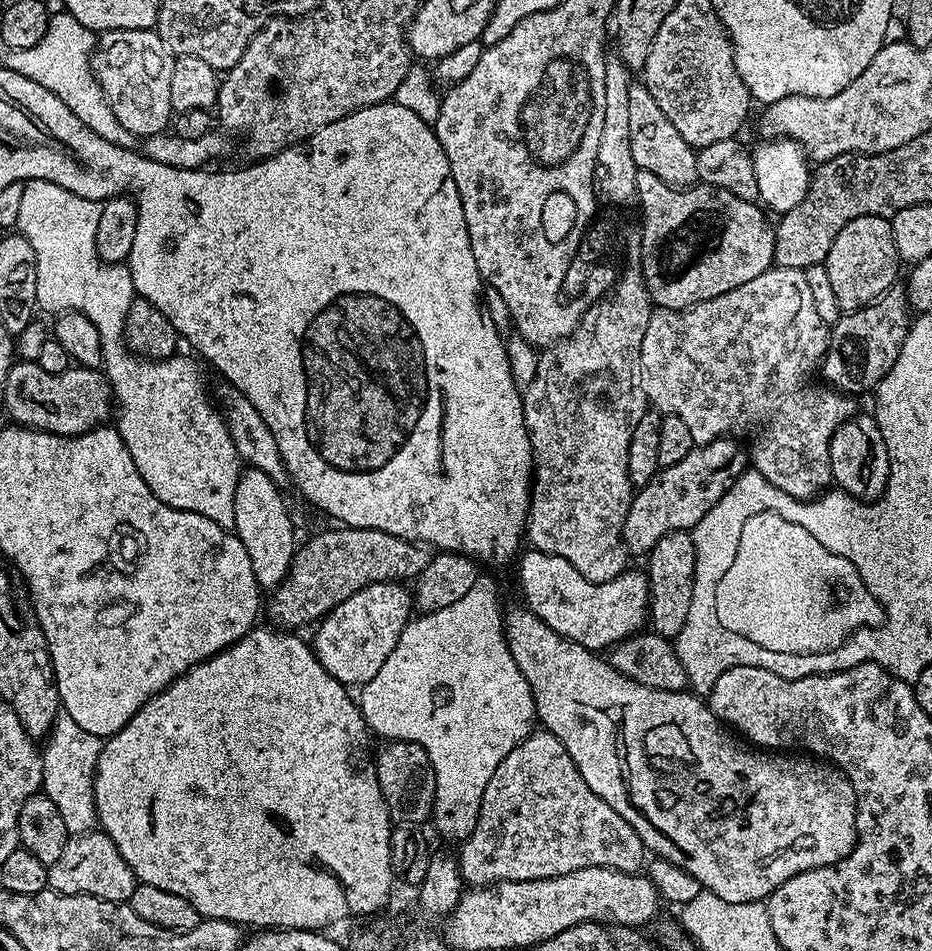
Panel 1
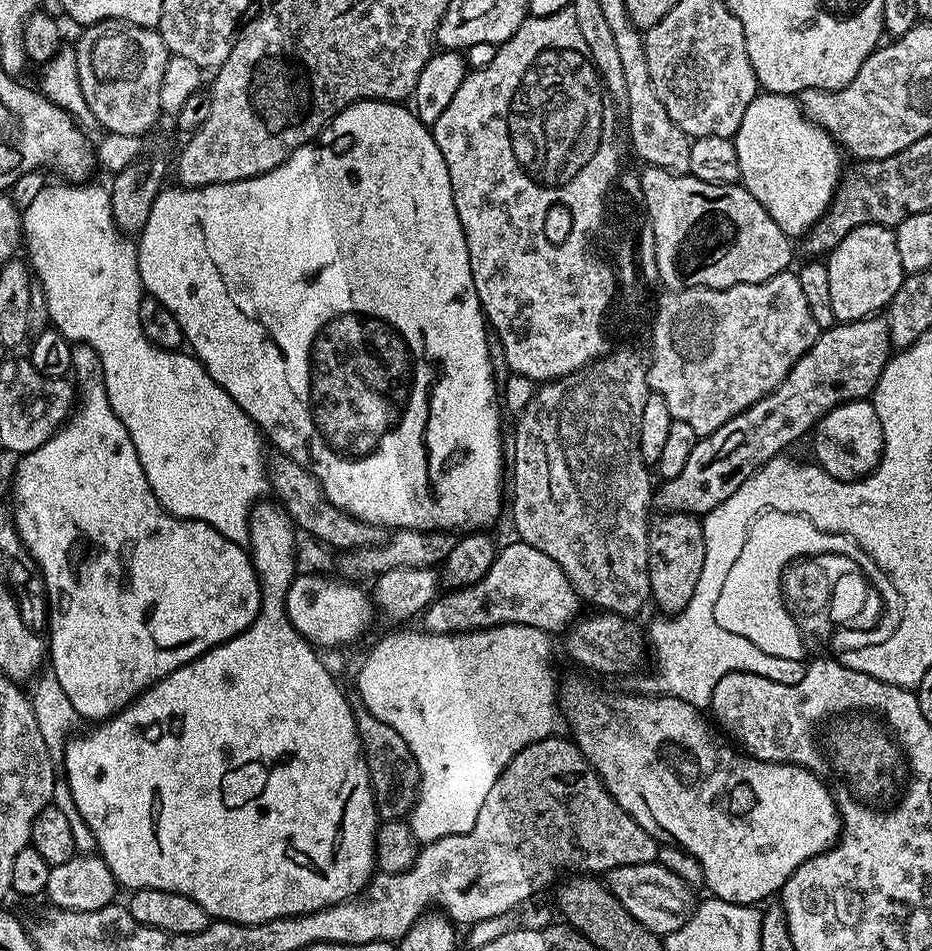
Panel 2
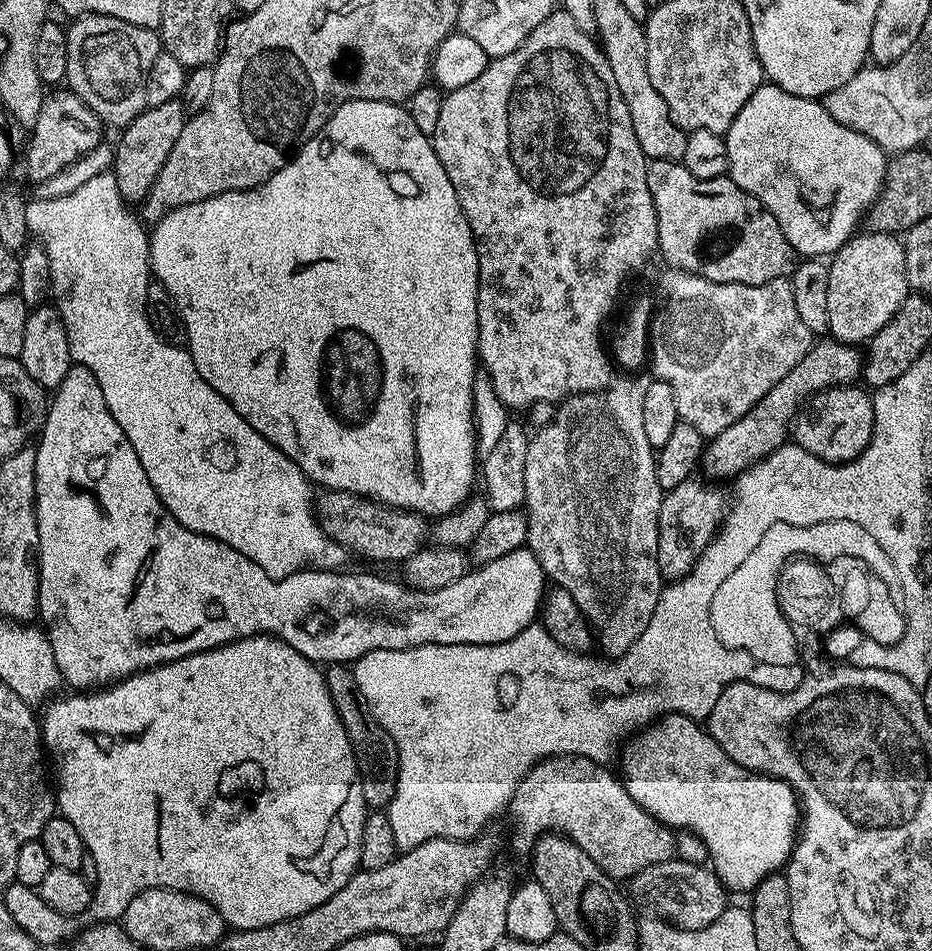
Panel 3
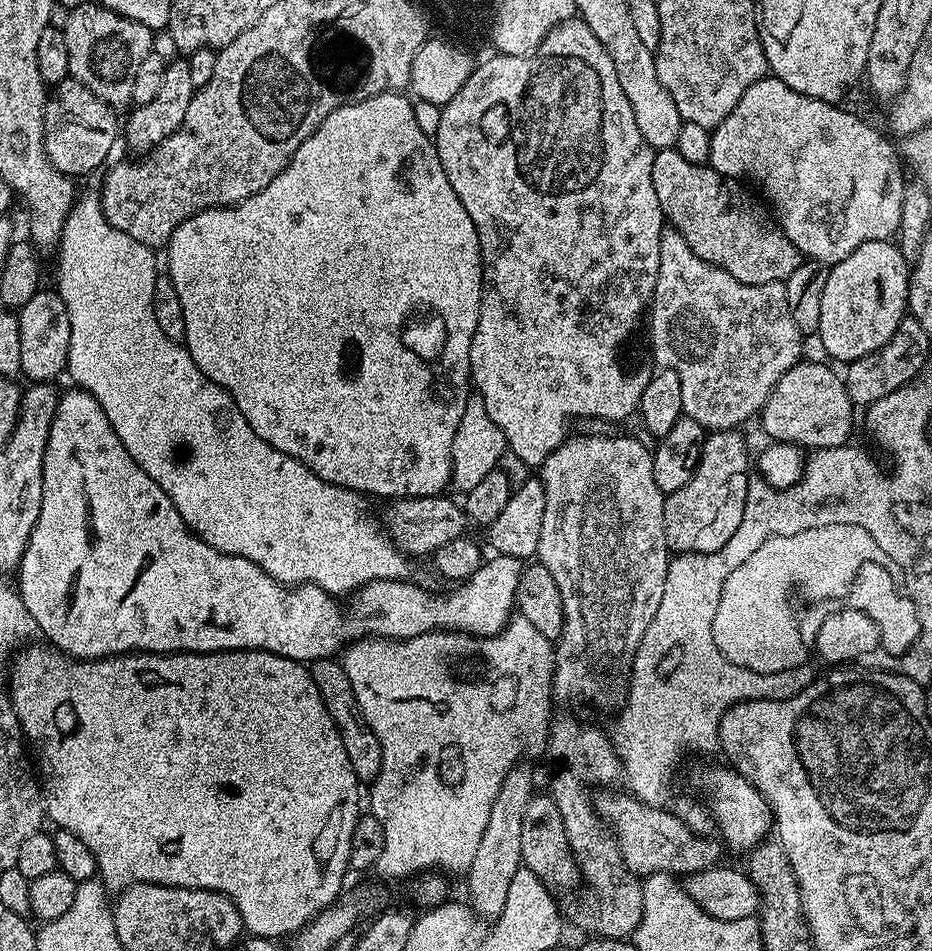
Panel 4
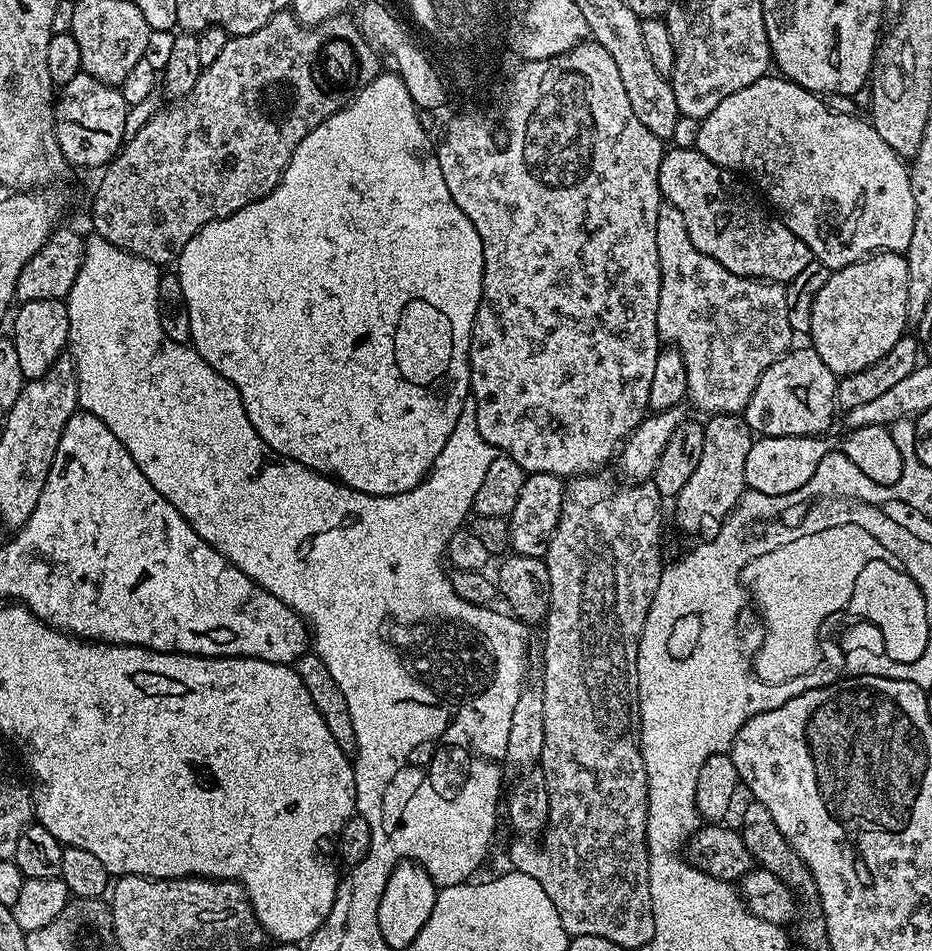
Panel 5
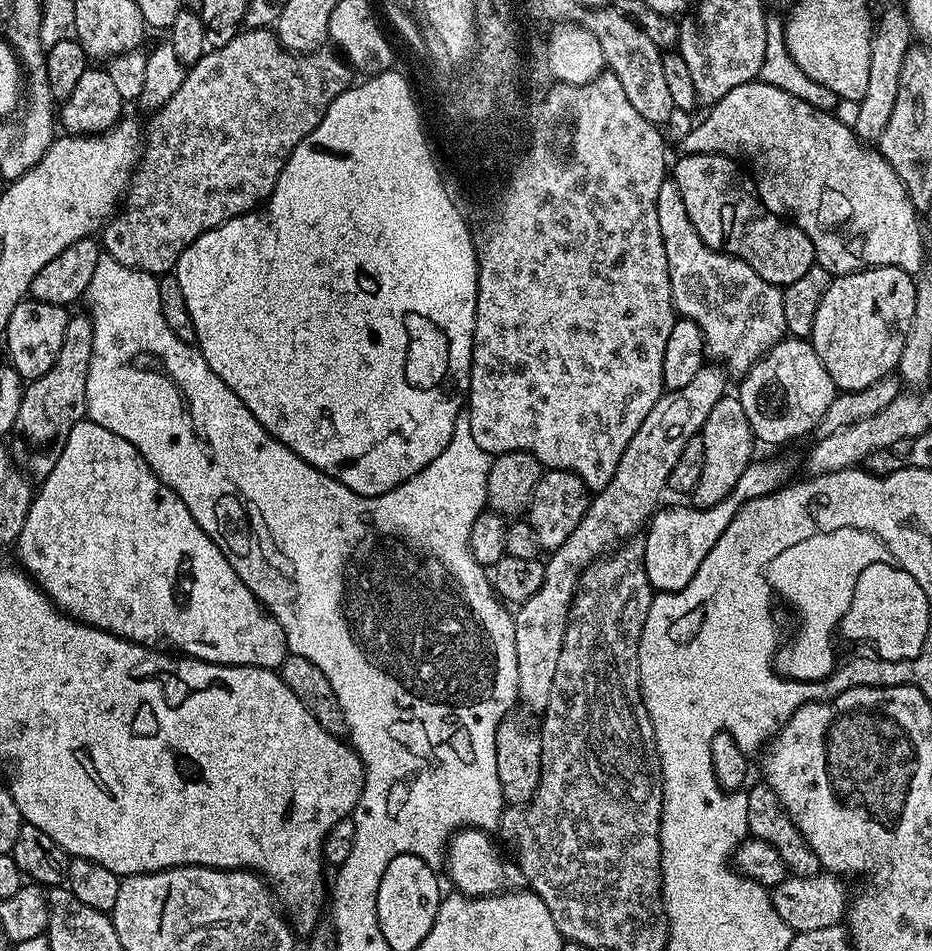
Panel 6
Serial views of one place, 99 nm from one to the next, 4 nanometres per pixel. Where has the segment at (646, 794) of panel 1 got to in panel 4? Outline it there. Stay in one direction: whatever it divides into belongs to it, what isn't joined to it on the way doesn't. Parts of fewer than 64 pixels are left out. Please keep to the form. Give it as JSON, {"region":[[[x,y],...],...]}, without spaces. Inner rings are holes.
{"region":[[[731,766],[723,767],[708,768],[701,774],[700,788],[704,791],[705,796],[703,799],[712,809],[719,839],[731,851],[733,848],[736,852],[748,854],[763,844],[769,833],[773,831],[772,811],[766,798],[762,798],[762,794],[753,784],[746,782],[746,778],[742,778],[742,774],[738,774],[735,768]]]}

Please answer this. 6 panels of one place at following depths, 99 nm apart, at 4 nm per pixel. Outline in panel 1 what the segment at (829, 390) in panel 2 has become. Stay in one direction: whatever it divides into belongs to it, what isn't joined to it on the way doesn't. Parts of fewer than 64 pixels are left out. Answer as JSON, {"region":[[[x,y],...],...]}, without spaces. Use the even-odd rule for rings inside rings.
{"region":[[[897,282],[885,290],[875,302],[855,312],[844,312],[837,324],[831,325],[828,349],[824,355],[822,377],[825,385],[838,392],[871,393],[880,380],[898,362],[902,342],[910,327],[908,294],[903,283]],[[721,438],[709,444],[693,446],[690,454],[682,458],[682,462],[674,462],[674,466],[661,468],[646,487],[639,489],[633,495],[630,510],[626,514],[626,522],[622,526],[624,547],[629,553],[646,554],[656,545],[658,538],[671,532],[691,530],[698,522],[702,522],[704,515],[712,509],[712,504],[718,502],[718,498],[722,498],[722,494],[726,494],[726,490],[730,490],[730,486],[734,486],[736,479],[749,467],[750,456],[745,445],[743,448],[734,441],[735,439],[732,438]]]}

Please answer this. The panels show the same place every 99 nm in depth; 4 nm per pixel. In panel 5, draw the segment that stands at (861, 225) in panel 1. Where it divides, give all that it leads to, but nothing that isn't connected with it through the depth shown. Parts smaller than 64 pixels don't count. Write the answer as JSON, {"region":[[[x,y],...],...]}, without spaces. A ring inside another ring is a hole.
{"region":[[[878,252],[845,268],[835,269],[829,275],[826,286],[818,290],[818,298],[814,298],[814,310],[810,318],[810,347],[838,378],[858,374],[860,370],[866,370],[874,362],[878,362],[882,354],[890,354],[890,346],[894,346],[894,342],[906,335],[907,328],[904,327],[909,327],[909,324],[904,257],[895,252]]]}

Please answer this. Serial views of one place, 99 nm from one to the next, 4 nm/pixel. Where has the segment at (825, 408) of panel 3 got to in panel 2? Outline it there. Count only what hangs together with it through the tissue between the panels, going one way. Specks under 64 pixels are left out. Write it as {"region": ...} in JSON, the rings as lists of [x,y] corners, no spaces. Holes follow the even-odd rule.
{"region":[[[871,399],[851,400],[825,412],[810,433],[815,463],[839,480],[862,480],[878,466],[884,449],[882,426]]]}

